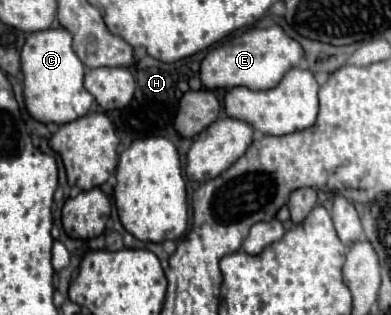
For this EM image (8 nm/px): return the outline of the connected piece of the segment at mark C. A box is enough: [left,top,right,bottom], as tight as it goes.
[22,29,94,123]

